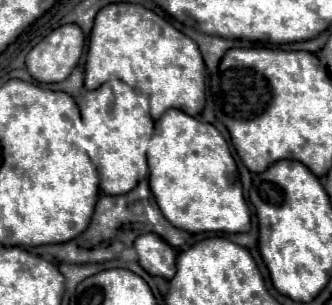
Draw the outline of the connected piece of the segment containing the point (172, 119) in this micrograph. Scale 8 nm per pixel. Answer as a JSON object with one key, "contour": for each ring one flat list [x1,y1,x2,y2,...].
{"contour":[[168,110,156,120,154,136,148,146,150,188,162,214,186,232,241,233,250,230,250,210,242,196,236,162,224,136,196,118]]}

